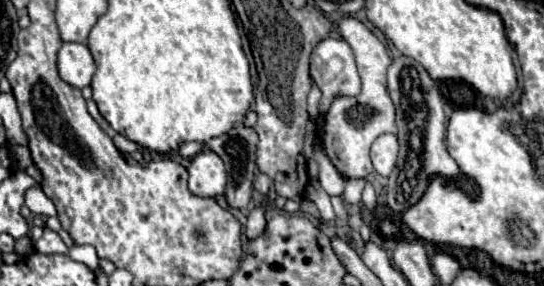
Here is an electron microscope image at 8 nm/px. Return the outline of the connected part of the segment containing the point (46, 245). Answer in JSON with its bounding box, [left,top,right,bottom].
[35,228,69,256]

